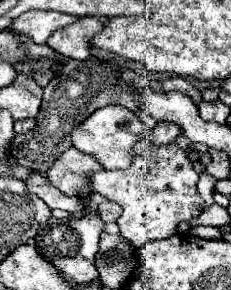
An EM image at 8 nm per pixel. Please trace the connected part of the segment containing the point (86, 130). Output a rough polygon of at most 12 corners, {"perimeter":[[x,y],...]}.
{"perimeter":[[119,106],[73,130],[77,150],[107,170],[125,170],[145,126]]}

